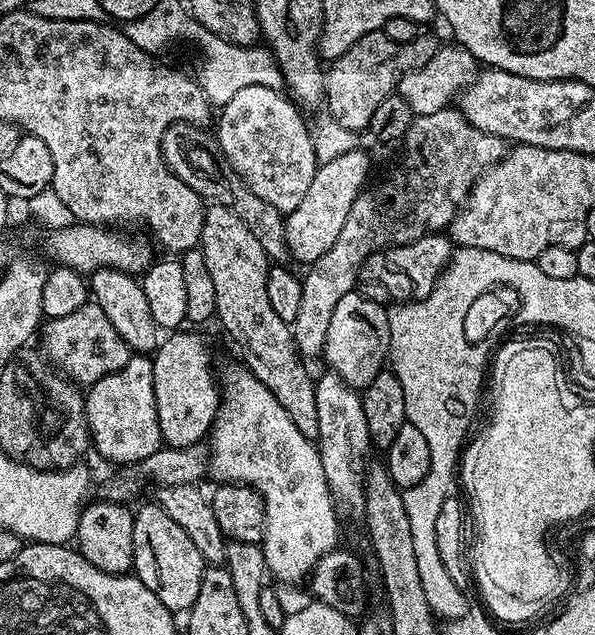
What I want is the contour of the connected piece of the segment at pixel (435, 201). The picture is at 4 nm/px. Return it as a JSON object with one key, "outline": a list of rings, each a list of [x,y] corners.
{"outline":[[[447,106],[436,110],[436,114],[415,116],[412,126],[408,126],[400,141],[401,148],[402,153],[399,154],[394,169],[379,184],[371,183],[363,188],[356,202],[352,202],[352,210],[348,210],[348,219],[344,221],[332,250],[328,250],[328,254],[323,254],[318,261],[309,265],[305,269],[306,276],[301,277],[300,311],[296,314],[292,331],[298,355],[303,358],[314,355],[317,357],[321,353],[328,322],[332,320],[332,310],[336,310],[336,302],[340,302],[344,294],[355,291],[357,284],[354,283],[359,283],[362,265],[375,254],[381,253],[378,252],[381,248],[386,250],[396,244],[411,244],[422,236],[449,229],[452,218],[470,197],[472,186],[497,160],[506,155],[508,144],[498,136],[478,130],[472,122],[468,122],[468,118],[464,118],[457,107]]]}

